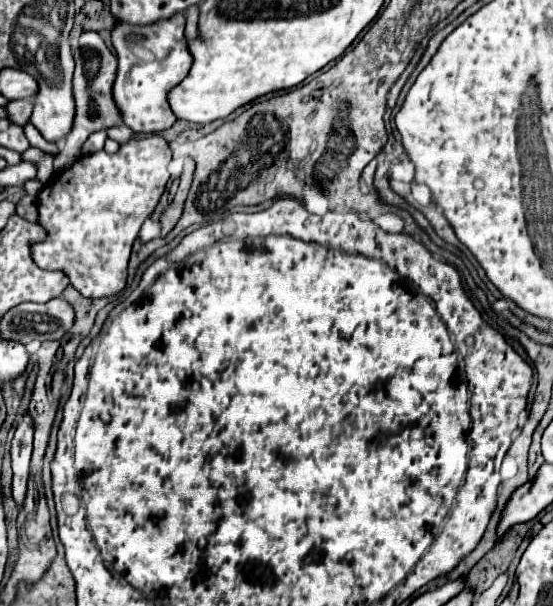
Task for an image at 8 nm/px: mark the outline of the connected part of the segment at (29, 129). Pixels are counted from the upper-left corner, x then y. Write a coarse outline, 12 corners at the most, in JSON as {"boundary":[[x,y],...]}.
{"boundary":[[29,122],[24,133],[32,147],[57,155],[56,144],[46,141]]}

